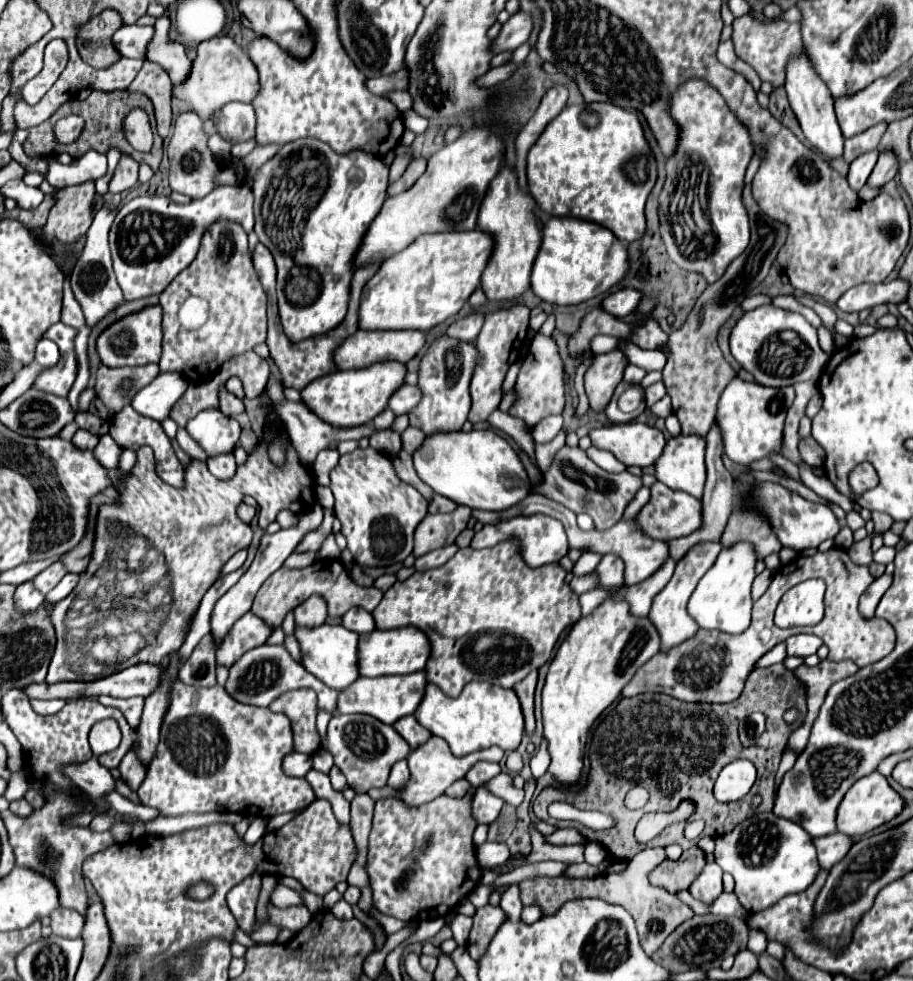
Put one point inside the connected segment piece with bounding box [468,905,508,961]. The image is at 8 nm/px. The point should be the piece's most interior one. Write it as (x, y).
(488, 919)

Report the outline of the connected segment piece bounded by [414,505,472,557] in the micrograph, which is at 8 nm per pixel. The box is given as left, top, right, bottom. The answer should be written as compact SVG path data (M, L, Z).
M464 505L456 507L456 511L452 513L426 515L414 533L414 555L422 557L438 547L452 545L454 539L460 535L460 531L466 529L470 519L472 509Z

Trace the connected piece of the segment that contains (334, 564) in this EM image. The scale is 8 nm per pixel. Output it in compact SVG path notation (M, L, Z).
M322 559L322 561L314 561L312 565L308 565L304 569L284 567L280 571L274 572L258 589L253 601L252 611L256 615L260 615L262 619L266 619L266 623L270 623L272 627L278 627L284 621L286 613L290 609L298 607L312 593L316 593L316 595L326 599L330 617L342 617L350 607L362 607L366 611L374 611L374 607L380 603L380 599L384 595L376 587L360 587L358 583L354 583L350 579L350 575L346 573L346 569L344 569L340 559L332 559L332 561Z

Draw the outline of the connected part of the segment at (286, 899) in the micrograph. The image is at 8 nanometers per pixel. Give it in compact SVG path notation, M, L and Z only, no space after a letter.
M278 885L272 893L272 903L278 907L294 907L294 905L304 905L304 899L296 889Z

